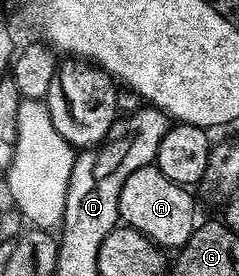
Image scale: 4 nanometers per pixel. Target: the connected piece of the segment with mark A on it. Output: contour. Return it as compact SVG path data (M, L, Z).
M155 165L138 169L130 173L130 177L126 177L126 185L122 185L122 193L118 197L120 223L142 233L161 249L184 247L198 226L197 200L194 195L192 200L191 194L193 192L189 188L170 181L170 177L166 177L166 173L159 171Z

